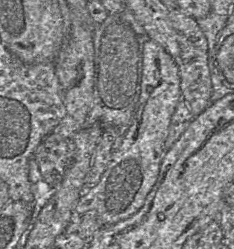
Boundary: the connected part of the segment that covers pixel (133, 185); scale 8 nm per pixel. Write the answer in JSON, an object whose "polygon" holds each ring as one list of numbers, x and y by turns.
{"polygon":[[152,39,143,45,141,93,132,121,100,181,80,196,75,213,95,213,102,226,116,224,138,212,155,185,165,153,172,116,182,99,179,69,164,48]]}

